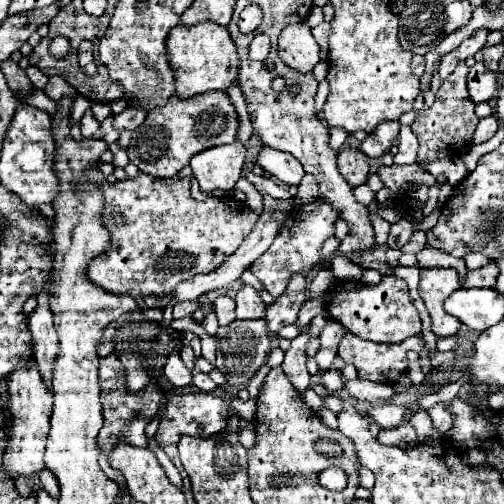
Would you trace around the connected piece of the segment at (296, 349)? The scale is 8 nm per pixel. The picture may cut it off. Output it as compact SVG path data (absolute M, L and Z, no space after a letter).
M306 333L298 335L288 351L286 351L286 357L284 357L284 363L282 363L282 371L286 373L286 377L290 379L290 383L300 391L304 393L308 389L308 383L310 383L310 375L306 371L306 343L310 341L310 337Z

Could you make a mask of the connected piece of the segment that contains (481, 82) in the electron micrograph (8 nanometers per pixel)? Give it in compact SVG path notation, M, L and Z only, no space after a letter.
M476 63L474 67L470 67L468 73L468 91L470 91L470 99L474 103L484 103L490 101L496 91L498 91L498 75L488 71L484 67L484 63Z

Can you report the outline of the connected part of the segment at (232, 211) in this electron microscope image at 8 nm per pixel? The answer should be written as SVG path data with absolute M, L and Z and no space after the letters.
M90 169L88 179L104 193L106 209L110 209L106 217L120 213L124 219L122 227L112 223L112 219L104 219L112 233L112 247L108 253L90 261L88 277L110 293L128 293L134 299L146 295L162 297L192 275L218 269L258 221L258 215L234 197L196 201L190 193L188 177L158 179L138 173L134 179L110 185L100 169Z

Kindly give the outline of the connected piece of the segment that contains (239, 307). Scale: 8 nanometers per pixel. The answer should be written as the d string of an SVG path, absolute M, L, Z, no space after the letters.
M244 285L236 295L236 317L238 319L264 319L266 317L266 305L260 299L258 291L254 287Z

